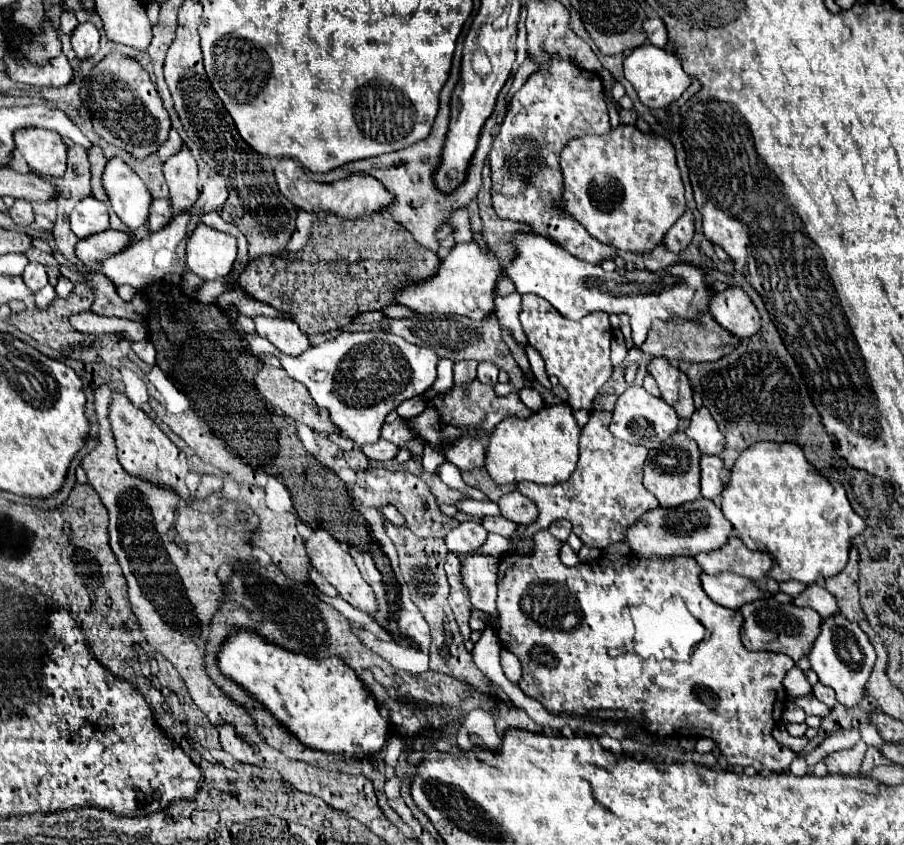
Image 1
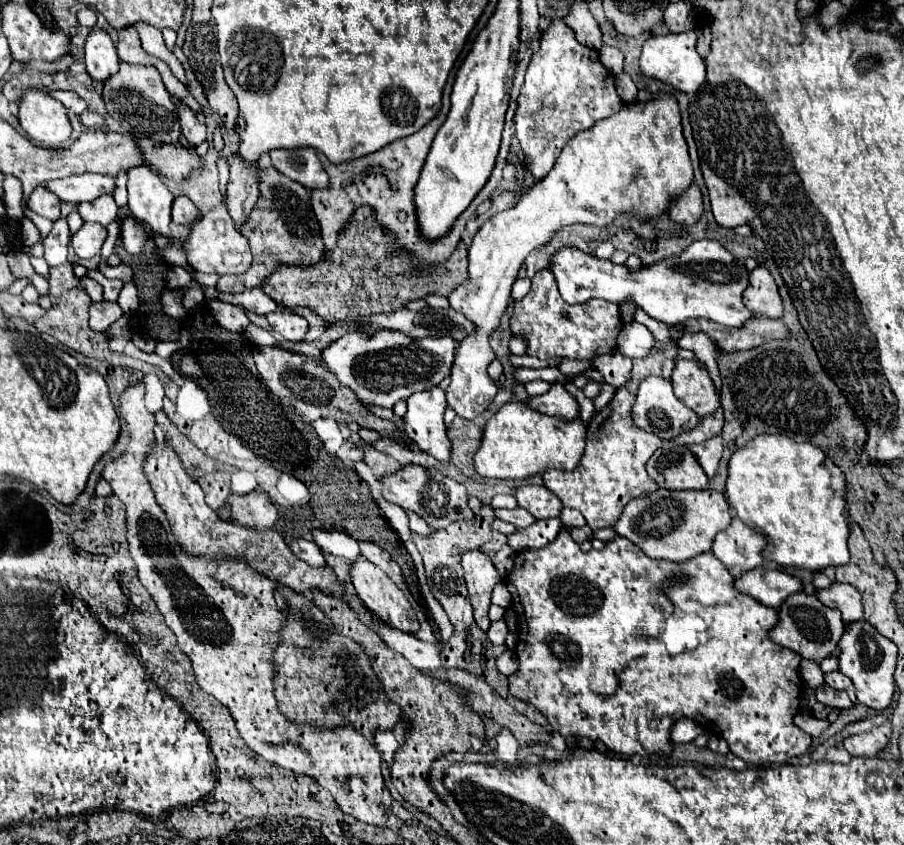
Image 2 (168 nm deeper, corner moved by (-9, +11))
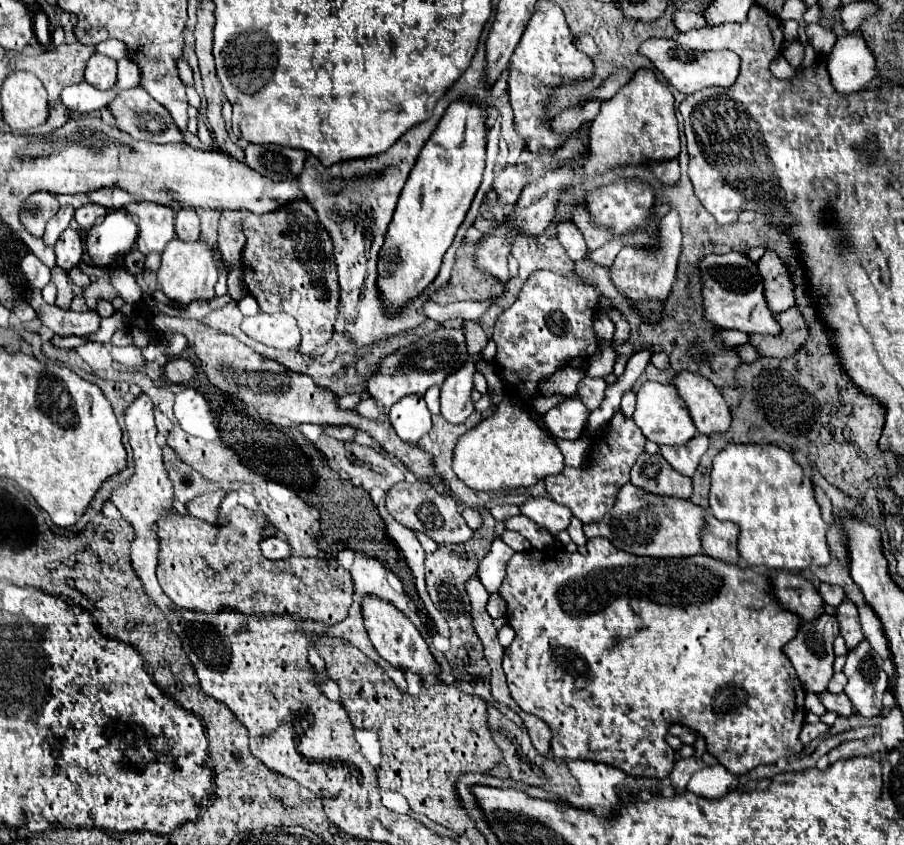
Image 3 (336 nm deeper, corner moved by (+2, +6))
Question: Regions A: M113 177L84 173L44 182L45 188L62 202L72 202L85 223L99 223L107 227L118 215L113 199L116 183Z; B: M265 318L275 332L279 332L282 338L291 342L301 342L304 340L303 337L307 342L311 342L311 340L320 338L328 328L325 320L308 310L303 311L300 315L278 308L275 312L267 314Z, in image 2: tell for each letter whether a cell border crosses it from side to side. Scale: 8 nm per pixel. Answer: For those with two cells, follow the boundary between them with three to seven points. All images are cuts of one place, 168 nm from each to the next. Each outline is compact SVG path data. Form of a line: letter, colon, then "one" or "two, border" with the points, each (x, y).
A: two, border (111, 195), (104, 193), (94, 199), (75, 204)
B: two, border (301, 315), (307, 323), (305, 336)

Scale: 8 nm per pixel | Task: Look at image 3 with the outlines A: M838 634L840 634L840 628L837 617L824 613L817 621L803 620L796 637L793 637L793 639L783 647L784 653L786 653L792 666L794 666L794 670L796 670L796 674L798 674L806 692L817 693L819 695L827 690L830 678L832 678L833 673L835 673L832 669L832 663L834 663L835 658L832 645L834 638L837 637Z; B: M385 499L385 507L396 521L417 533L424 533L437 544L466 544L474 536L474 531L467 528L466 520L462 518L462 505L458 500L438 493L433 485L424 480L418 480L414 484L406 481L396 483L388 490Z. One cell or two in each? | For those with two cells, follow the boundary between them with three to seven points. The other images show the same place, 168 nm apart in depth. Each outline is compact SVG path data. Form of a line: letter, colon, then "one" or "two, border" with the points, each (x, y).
A: one
B: one

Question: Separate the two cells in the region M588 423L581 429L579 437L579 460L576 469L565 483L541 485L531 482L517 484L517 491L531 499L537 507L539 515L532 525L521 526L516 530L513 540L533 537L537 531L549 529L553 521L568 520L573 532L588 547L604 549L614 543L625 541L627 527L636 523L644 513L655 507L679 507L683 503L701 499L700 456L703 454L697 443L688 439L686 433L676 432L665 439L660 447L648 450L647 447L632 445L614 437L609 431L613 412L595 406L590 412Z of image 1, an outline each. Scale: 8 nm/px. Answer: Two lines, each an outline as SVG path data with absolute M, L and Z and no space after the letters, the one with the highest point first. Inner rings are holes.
M595 406L579 437L579 460L565 483L541 485L531 482L517 484L517 491L531 499L539 515L532 525L521 526L513 540L533 537L537 531L549 529L553 521L568 520L573 532L588 547L604 549L625 541L627 527L636 523L644 513L658 507L658 501L643 485L643 465L648 448L632 445L614 437L609 431L613 412Z
M682 431L669 436L660 447L649 450L643 465L643 485L656 497L659 506L679 507L683 503L701 499L700 456L702 454L697 443L688 439L686 433Z

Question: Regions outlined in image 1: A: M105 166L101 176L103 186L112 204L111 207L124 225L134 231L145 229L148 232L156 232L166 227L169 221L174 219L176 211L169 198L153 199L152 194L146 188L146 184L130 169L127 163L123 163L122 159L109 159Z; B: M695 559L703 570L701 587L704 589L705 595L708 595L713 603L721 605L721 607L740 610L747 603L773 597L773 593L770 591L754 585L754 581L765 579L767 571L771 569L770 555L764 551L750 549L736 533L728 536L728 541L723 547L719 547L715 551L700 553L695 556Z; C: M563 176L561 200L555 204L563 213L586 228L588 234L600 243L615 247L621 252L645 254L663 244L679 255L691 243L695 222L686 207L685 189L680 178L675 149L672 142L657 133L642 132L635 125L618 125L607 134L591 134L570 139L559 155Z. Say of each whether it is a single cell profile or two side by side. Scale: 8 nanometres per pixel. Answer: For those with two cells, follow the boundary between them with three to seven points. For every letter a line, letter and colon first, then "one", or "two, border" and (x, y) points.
A: two, border (153, 199), (147, 218), (150, 231)
B: two, border (703, 573), (731, 572), (747, 577), (753, 582)
C: two, border (686, 207), (663, 236), (660, 241), (661, 243)

